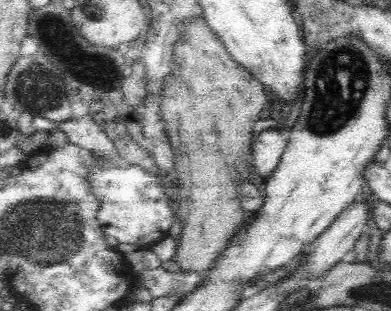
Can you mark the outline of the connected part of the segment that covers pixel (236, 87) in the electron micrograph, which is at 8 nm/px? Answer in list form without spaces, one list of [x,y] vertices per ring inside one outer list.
[[[196,16],[184,22],[179,40],[173,45],[171,65],[172,71],[163,81],[160,115],[175,155],[180,195],[176,215],[181,221],[183,233],[173,259],[182,268],[182,273],[205,273],[212,269],[220,255],[224,255],[223,249],[231,242],[232,236],[245,220],[237,191],[239,181],[242,178],[259,181],[253,173],[250,159],[252,127],[266,107],[268,91],[258,79],[232,60],[232,56],[203,16]]]

